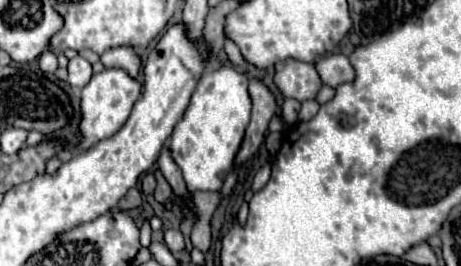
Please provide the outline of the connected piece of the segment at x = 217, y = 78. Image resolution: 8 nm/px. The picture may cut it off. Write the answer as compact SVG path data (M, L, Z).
M230 66L218 70L208 70L186 108L182 120L176 124L170 140L170 152L174 162L184 174L184 182L190 194L198 190L220 190L228 172L234 166L238 148L246 134L246 124L250 122L250 94L248 78Z

